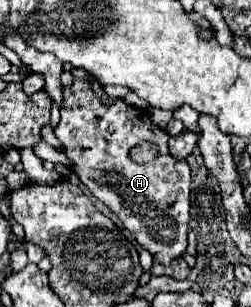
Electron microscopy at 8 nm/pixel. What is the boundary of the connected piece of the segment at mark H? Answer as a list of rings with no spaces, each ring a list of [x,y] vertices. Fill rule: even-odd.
[[[74,79],[68,87],[64,87],[64,103],[60,113],[62,117],[60,123],[54,127],[54,135],[62,143],[62,151],[66,153],[72,171],[78,175],[78,179],[90,189],[96,199],[100,199],[120,217],[122,225],[132,233],[136,243],[140,243],[152,253],[154,263],[170,265],[170,261],[182,257],[186,251],[186,233],[190,219],[190,167],[186,161],[174,161],[174,157],[168,153],[168,133],[152,123],[150,113],[146,109],[126,105],[122,99],[116,99],[114,103],[104,103],[84,79]],[[140,143],[156,145],[160,151],[158,161],[130,161],[130,151]]]

